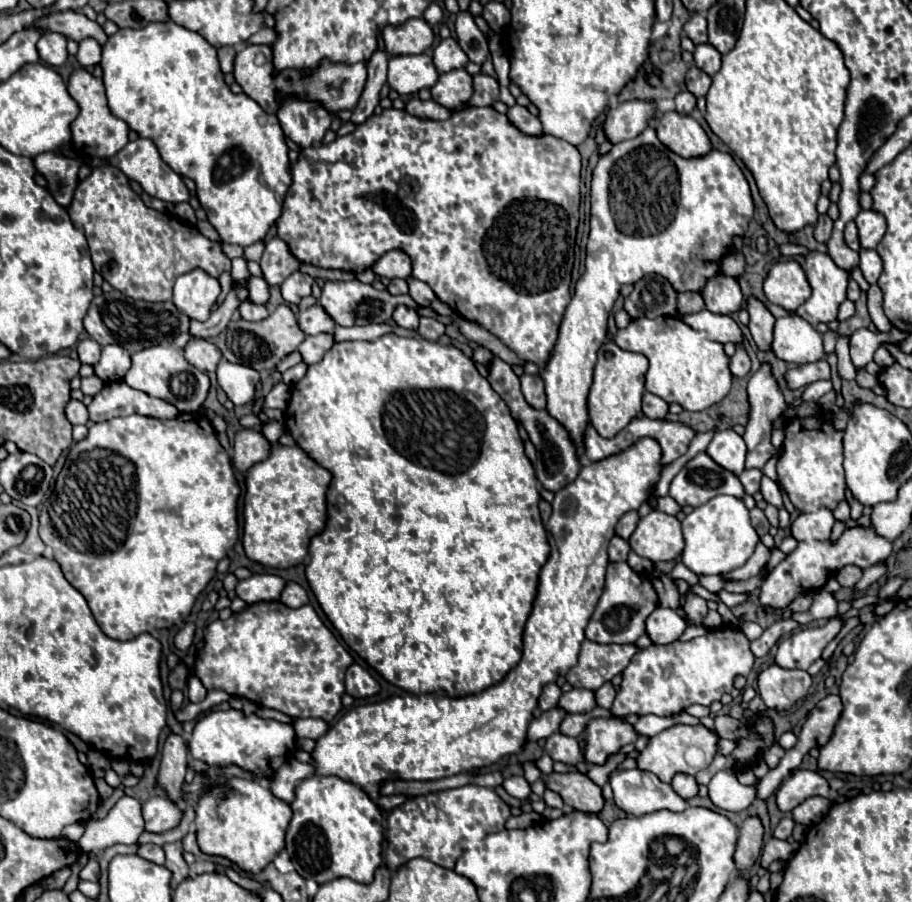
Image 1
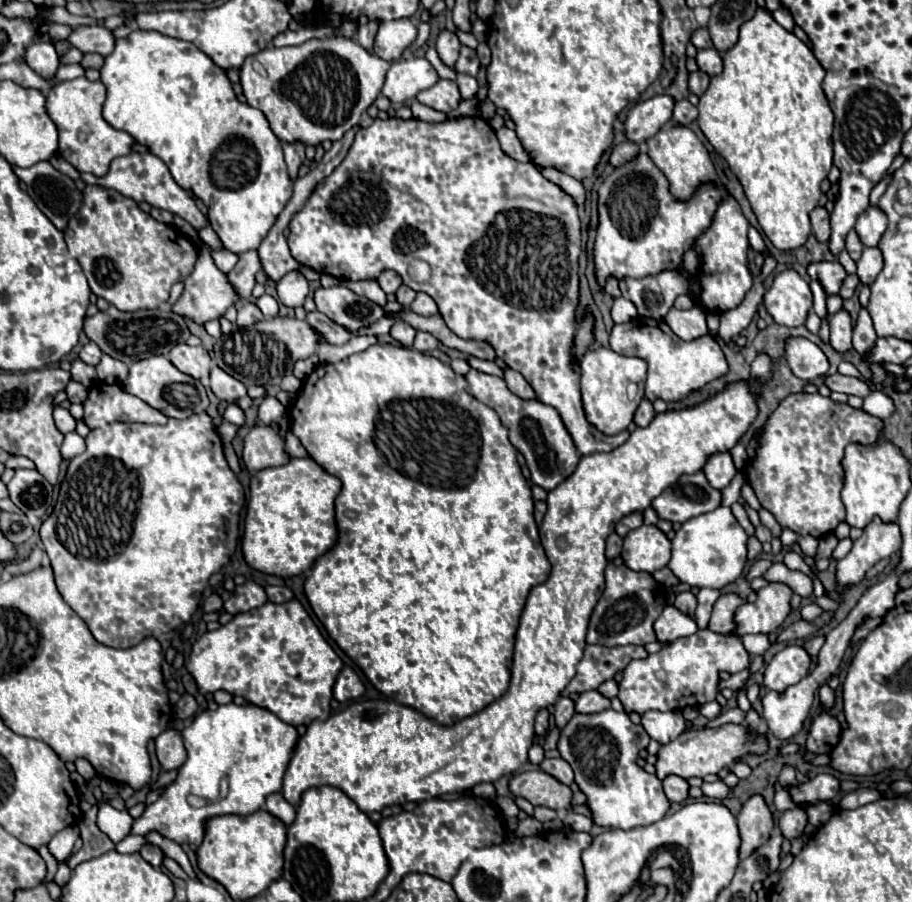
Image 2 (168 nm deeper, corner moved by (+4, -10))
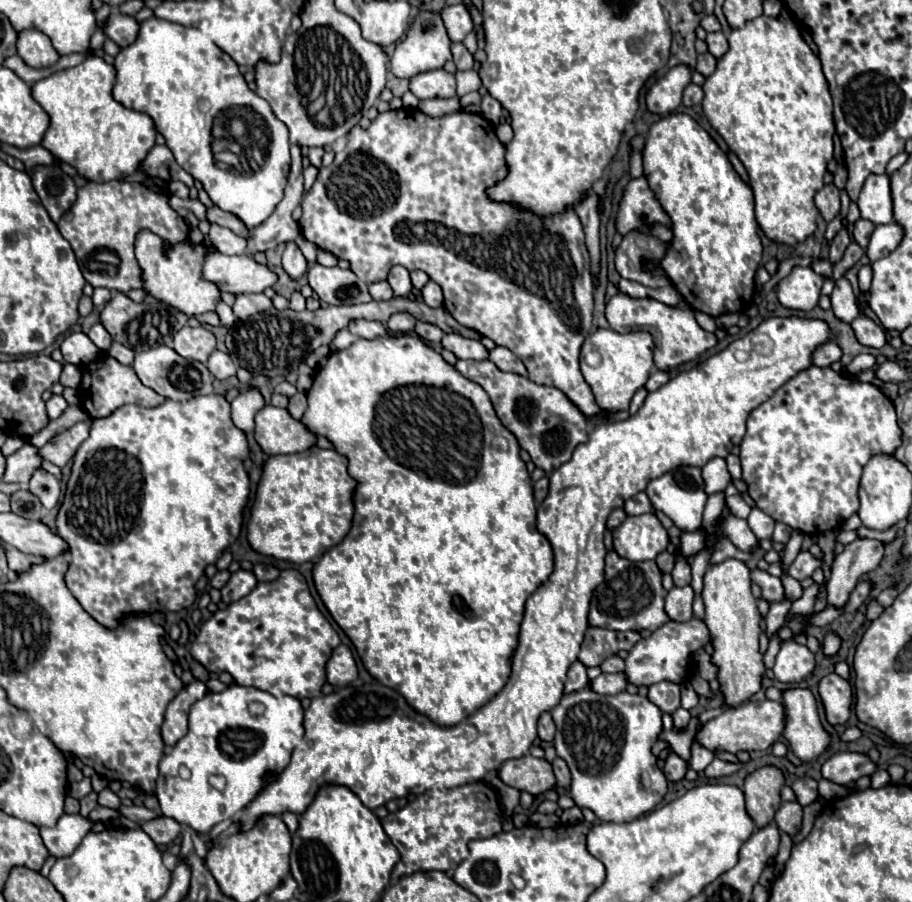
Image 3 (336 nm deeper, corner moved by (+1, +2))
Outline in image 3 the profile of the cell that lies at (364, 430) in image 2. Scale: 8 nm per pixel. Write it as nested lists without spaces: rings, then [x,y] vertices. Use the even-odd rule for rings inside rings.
[[[388,334],[374,340],[358,338],[350,348],[332,352],[326,366],[314,378],[302,422],[310,432],[326,436],[334,448],[348,458],[348,472],[358,482],[354,494],[356,512],[350,532],[338,546],[326,550],[320,562],[314,566],[314,584],[324,606],[352,640],[364,668],[372,678],[388,688],[396,688],[396,692],[404,696],[410,708],[422,716],[428,716],[434,724],[456,726],[488,700],[492,700],[508,682],[510,658],[518,646],[526,598],[540,584],[544,584],[554,570],[552,546],[536,528],[532,480],[528,476],[526,464],[520,458],[520,446],[516,438],[502,426],[488,394],[476,382],[464,378],[438,352],[426,346],[418,336],[410,334]]]

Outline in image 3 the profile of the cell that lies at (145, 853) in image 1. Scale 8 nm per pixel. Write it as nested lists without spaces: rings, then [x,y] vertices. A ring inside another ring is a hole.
[[[158,816],[154,820],[148,820],[142,824],[142,830],[158,844],[158,846],[168,846],[174,842],[180,834],[180,824],[168,816]]]

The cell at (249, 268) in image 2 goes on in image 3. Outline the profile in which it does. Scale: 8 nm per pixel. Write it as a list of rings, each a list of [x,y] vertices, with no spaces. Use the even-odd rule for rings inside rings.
[[[292,146],[292,170],[290,170],[286,194],[284,194],[282,202],[276,206],[276,210],[272,212],[272,216],[264,224],[260,224],[260,226],[250,230],[250,238],[248,238],[248,254],[250,256],[254,256],[256,252],[266,252],[268,248],[276,248],[278,244],[294,241],[299,246],[308,264],[316,263],[318,247],[305,239],[300,228],[298,228],[298,222],[292,218],[294,208],[302,202],[302,194],[304,194],[304,188],[302,188],[302,156],[300,156],[300,146]]]

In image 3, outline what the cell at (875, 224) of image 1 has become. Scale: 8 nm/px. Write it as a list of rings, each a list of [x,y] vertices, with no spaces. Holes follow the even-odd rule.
[[[888,174],[868,176],[858,196],[860,216],[874,224],[888,224],[892,216],[892,196],[890,196],[890,178]]]

